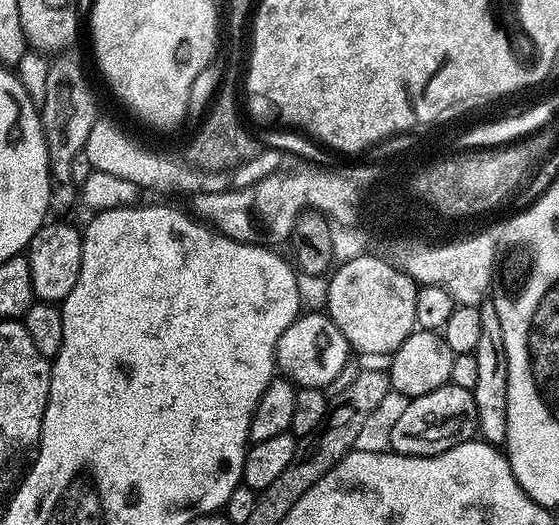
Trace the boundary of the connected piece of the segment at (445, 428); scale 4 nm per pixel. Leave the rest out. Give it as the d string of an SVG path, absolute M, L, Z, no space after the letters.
M452 383L439 387L427 395L419 395L393 421L389 429L388 448L395 453L412 457L430 457L458 445L460 441L472 441L478 436L477 412L472 389L455 387Z

